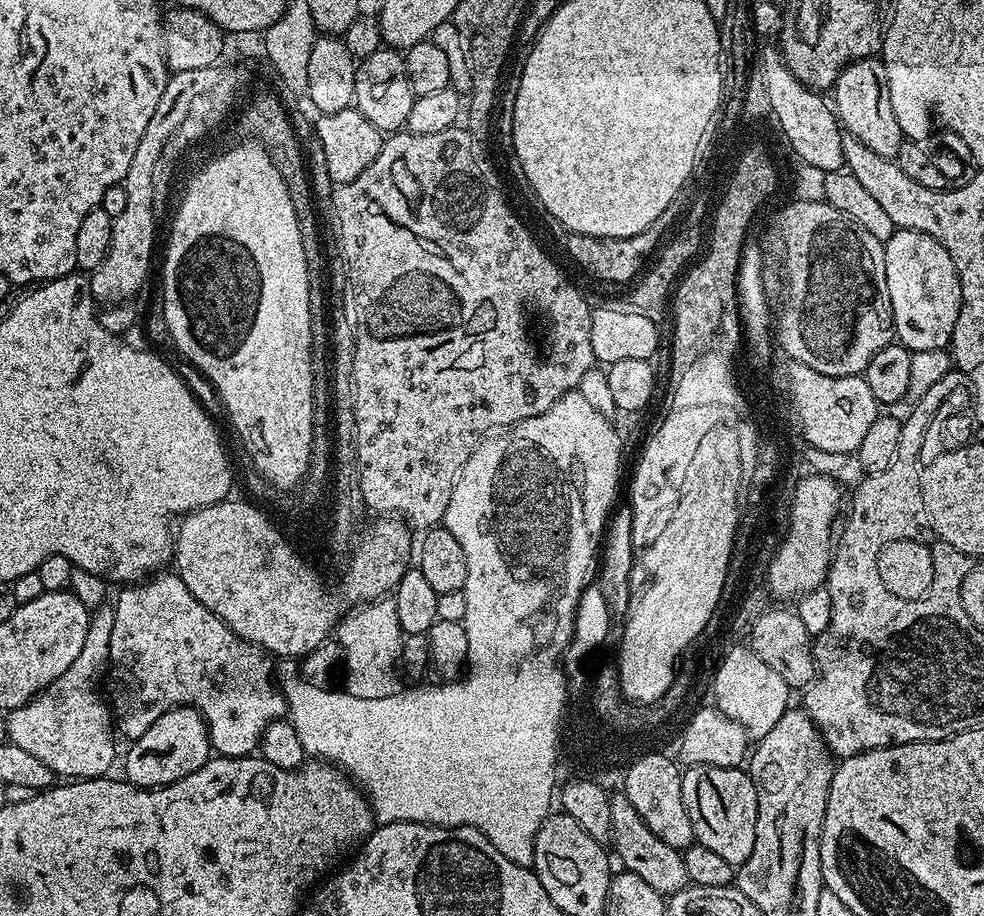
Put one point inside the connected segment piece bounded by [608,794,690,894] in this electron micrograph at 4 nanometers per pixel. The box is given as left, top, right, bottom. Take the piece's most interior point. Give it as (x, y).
(663, 867)

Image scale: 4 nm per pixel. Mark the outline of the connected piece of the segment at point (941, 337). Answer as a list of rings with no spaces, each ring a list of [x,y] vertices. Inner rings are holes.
[[[899,229],[884,245],[886,254],[886,286],[890,290],[892,303],[892,320],[896,323],[895,339],[903,344],[909,352],[947,349],[952,343],[954,322],[958,322],[958,310],[962,302],[962,286],[958,278],[958,270],[954,270],[954,258],[930,234],[922,234],[914,230]]]

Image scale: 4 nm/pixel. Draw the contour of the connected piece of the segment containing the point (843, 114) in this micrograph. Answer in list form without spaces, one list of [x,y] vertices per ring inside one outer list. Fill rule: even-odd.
[[[865,58],[847,64],[838,74],[835,92],[834,111],[847,135],[858,138],[858,142],[874,150],[874,154],[895,160],[905,138],[898,126],[898,118],[894,118],[894,106],[890,106],[890,86],[883,59]]]

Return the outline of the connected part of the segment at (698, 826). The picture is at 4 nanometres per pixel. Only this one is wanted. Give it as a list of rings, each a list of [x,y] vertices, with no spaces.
[[[694,764],[683,769],[682,803],[690,814],[690,826],[694,826],[695,843],[714,850],[733,866],[739,866],[750,858],[756,837],[758,798],[751,776],[743,767],[702,766]]]

